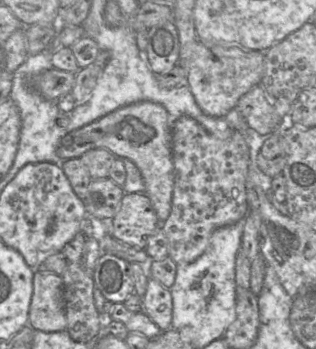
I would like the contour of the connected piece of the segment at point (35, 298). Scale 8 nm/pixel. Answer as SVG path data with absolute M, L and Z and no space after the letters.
M39 270L34 271L28 325L33 330L43 332L66 330L67 321L61 276Z

